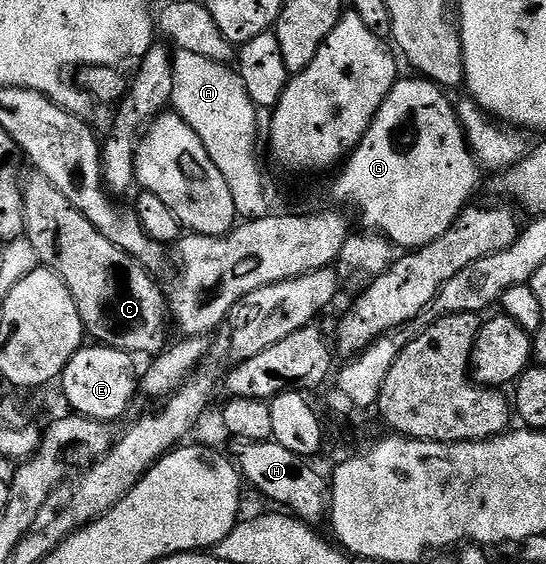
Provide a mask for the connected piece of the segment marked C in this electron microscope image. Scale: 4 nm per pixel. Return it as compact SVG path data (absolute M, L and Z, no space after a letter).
M37 173L31 174L31 179L25 180L22 187L22 217L24 220L24 238L32 243L32 247L36 251L36 257L39 264L43 267L49 267L59 275L68 285L68 289L72 293L72 297L76 301L76 309L80 309L80 317L82 324L86 326L87 336L95 344L115 347L117 350L133 353L135 356L146 355L145 357L153 357L167 346L166 343L166 319L168 323L168 295L165 290L158 288L158 283L153 274L147 271L138 260L134 259L124 249L120 249L116 245L112 245L112 241L108 241L108 237L104 237L104 233L100 233L100 229L96 229L96 225L92 225L92 221L88 221L88 217L84 217L84 213L80 213L80 209L76 209L76 205L72 205L72 201L68 201L68 197L64 197L64 193L60 193L60 189L56 189L56 185L52 185L52 181L48 181L48 177Z

